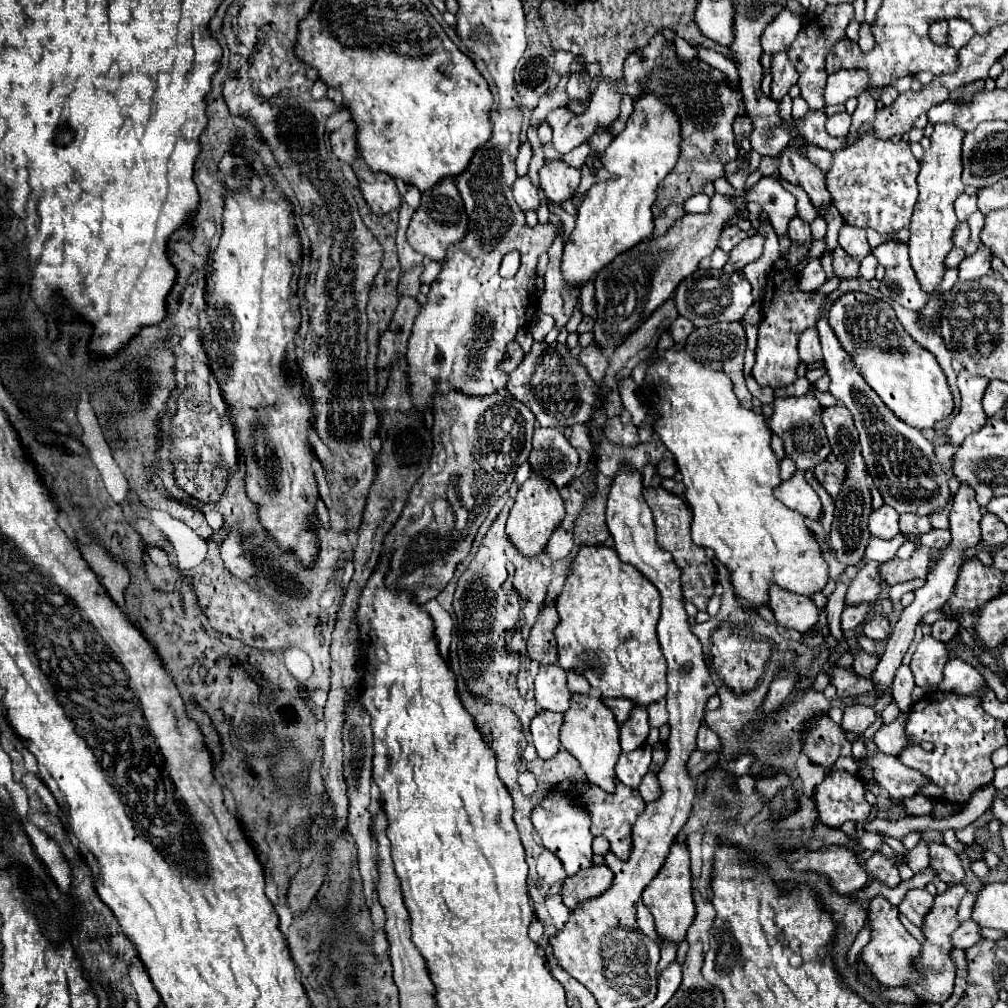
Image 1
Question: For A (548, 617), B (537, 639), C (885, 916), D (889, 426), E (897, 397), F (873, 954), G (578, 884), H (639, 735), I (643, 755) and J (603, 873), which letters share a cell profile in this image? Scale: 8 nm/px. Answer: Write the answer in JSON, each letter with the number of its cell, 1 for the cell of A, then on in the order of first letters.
{"A":1,"B":1,"C":2,"D":3,"E":4,"F":2,"G":5,"H":6,"I":7,"J":5}

